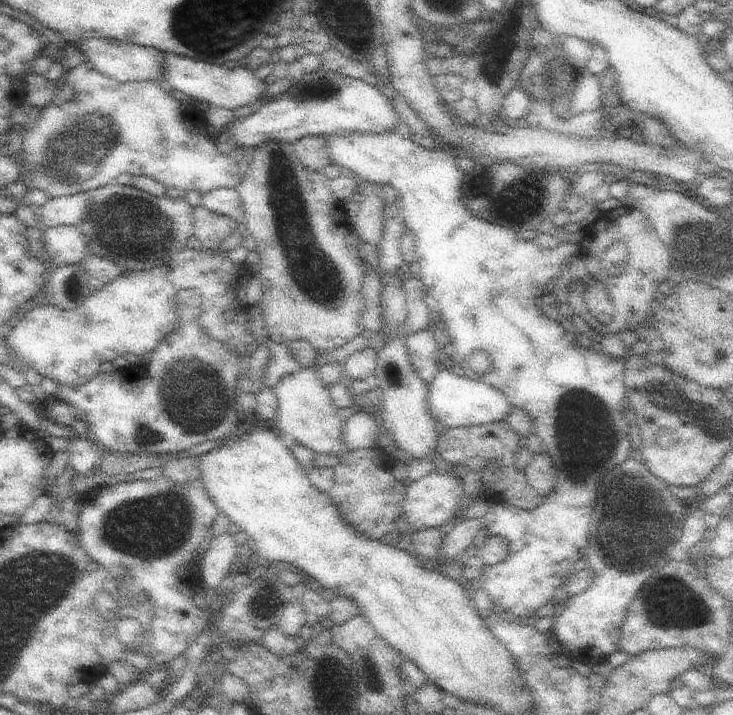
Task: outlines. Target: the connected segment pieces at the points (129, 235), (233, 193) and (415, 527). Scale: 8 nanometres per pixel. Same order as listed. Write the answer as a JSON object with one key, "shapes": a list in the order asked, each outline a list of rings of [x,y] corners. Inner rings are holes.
{"shapes":[[[[105,184],[103,188],[89,188],[83,192],[87,198],[87,214],[77,228],[87,238],[87,256],[103,254],[123,270],[153,270],[167,264],[177,252],[185,250],[187,238],[193,236],[193,206],[183,198],[155,198],[135,186]]],[[[217,188],[213,192],[207,192],[201,196],[201,206],[205,206],[207,210],[233,218],[237,222],[237,226],[243,224],[245,216],[243,216],[243,202],[239,198],[239,192],[235,188]]],[[[431,472],[425,478],[419,478],[417,482],[407,482],[407,494],[403,498],[403,514],[409,524],[407,534],[423,532],[423,530],[439,530],[441,524],[451,522],[457,518],[459,508],[465,504],[465,492],[463,482],[453,474],[439,474]]]]}

